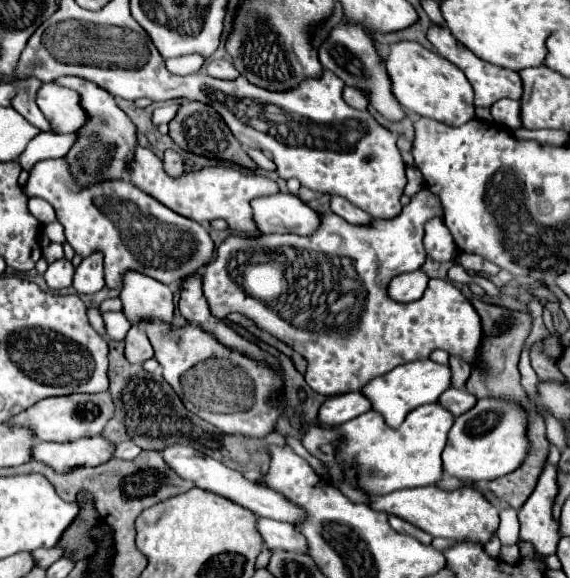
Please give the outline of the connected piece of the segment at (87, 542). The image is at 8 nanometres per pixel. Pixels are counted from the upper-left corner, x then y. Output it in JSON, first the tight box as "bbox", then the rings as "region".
{"bbox":[59,493,99,559],"region":[[[83,493],[79,497],[79,501],[81,501],[81,513],[69,525],[65,535],[61,537],[59,547],[65,547],[65,553],[69,557],[85,559],[85,557],[91,557],[95,553],[95,543],[91,541],[89,531],[99,521],[99,513],[93,507],[93,497],[89,493]]]}

